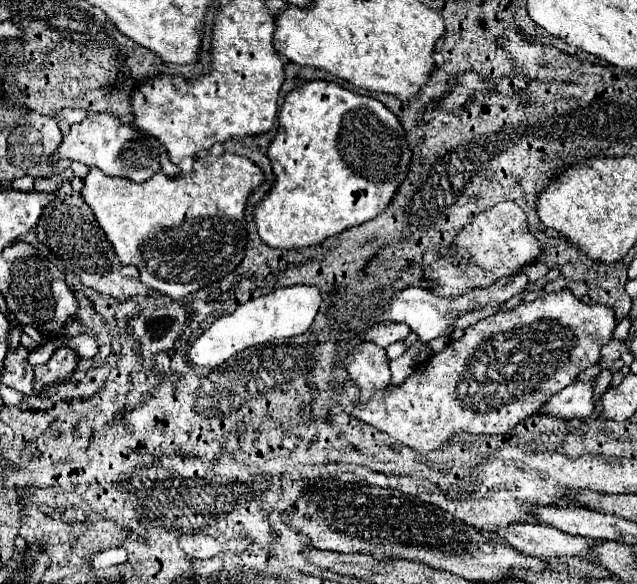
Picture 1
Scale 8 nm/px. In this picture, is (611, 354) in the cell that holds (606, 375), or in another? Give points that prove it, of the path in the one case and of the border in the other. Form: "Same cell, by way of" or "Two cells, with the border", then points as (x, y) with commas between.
Two cells, with the border (602, 371), (610, 368), (614, 364), (614, 362), (616, 362), (616, 360), (620, 359)

